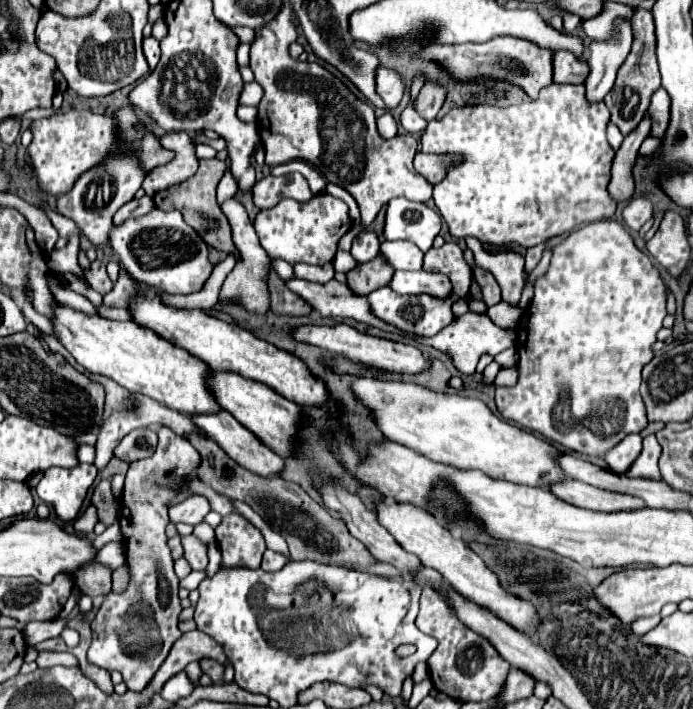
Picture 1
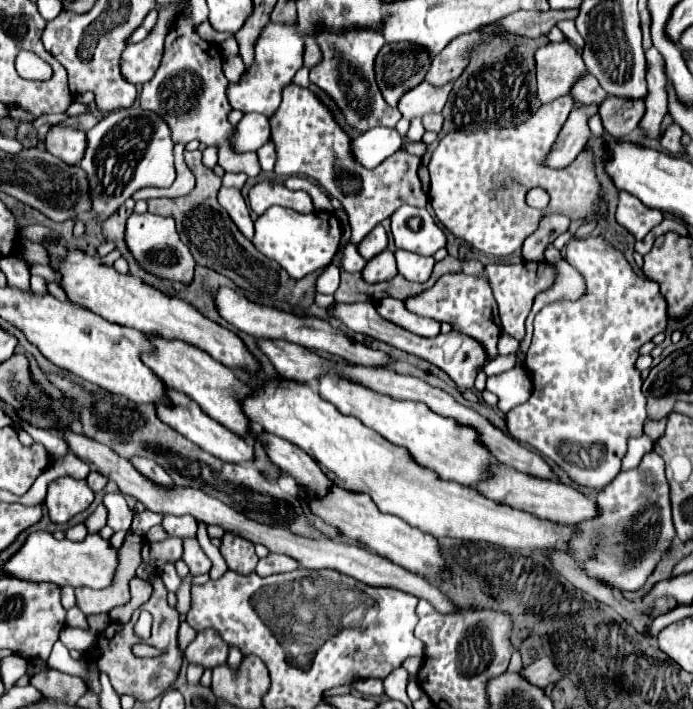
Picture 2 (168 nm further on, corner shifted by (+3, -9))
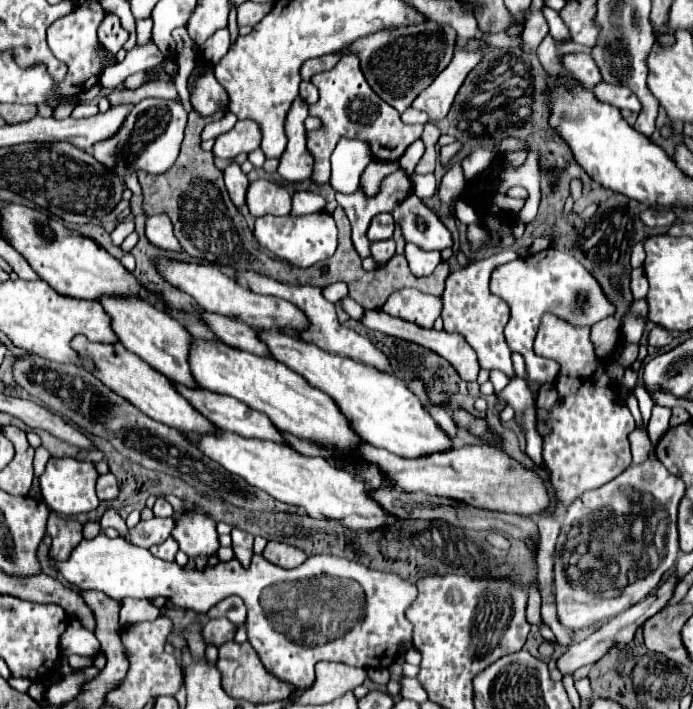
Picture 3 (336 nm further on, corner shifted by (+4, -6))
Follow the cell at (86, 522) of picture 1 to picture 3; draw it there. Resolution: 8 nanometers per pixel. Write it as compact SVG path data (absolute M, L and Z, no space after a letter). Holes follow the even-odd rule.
M50 511L48 515L48 535L52 537L50 555L54 561L66 561L74 551L74 545L82 541L82 525L76 519L64 519Z

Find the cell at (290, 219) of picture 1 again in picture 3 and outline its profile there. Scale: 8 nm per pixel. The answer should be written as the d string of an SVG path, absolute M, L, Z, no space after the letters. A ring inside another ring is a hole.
M326 211L312 213L306 217L290 217L290 215L258 217L254 235L256 235L258 243L264 245L268 251L272 251L276 257L290 261L292 265L302 267L302 269L312 267L312 265L332 257L336 251L336 223L334 223L332 215Z

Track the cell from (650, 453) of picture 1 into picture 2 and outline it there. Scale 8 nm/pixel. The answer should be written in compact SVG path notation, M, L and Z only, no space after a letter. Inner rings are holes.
M655 450L647 452L637 468L619 472L617 478L597 494L597 504L599 504L599 516L577 524L581 534L571 540L569 550L581 562L581 566L587 570L591 578L607 582L619 590L639 590L645 584L647 576L653 572L655 564L663 558L663 552L669 550L675 538L663 458Z

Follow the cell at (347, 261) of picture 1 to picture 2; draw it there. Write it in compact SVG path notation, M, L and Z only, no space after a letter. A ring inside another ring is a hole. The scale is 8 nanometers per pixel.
M351 240L345 244L343 248L343 260L341 260L341 268L345 272L361 272L365 268L365 260L355 252L355 246L351 244Z

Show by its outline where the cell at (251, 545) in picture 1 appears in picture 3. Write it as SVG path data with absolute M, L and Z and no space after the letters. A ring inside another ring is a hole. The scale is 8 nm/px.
M236 527L232 529L232 549L244 567L248 567L250 559L252 559L252 539L254 537L250 533L236 529Z

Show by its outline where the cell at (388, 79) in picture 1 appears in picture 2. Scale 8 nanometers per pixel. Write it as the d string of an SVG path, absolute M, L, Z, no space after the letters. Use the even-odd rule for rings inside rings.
M423 80L423 84L417 84L415 88L411 88L411 92L405 92L405 96L399 98L397 110L407 120L415 116L423 116L427 112L441 112L451 86L453 84L447 84L443 88L433 88Z

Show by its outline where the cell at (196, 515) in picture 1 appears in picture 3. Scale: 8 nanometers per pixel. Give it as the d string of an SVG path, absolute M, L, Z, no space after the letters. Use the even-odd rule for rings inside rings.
M148 519L148 521L140 521L136 527L128 529L126 541L134 547L152 547L152 545L160 545L170 537L170 531L174 529L174 519Z

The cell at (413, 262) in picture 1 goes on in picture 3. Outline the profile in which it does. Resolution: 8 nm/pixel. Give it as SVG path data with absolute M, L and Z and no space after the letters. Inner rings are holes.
M410 243L406 245L406 259L408 259L410 271L416 277L430 275L436 269L436 265L442 261L440 251L424 251L424 249L418 249L418 245L410 245Z

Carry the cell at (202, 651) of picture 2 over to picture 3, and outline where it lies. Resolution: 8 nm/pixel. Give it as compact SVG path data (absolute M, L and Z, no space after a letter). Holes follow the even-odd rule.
M218 617L218 619L210 619L204 625L204 639L206 643L214 643L216 647L220 647L226 641L232 641L236 635L236 625L230 623L226 617Z

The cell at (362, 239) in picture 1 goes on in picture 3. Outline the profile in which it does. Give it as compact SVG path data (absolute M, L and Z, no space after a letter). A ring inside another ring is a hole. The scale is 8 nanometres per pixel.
M380 213L374 215L370 229L368 229L368 239L370 241L382 241L382 239L390 239L394 233L394 217L392 213Z

